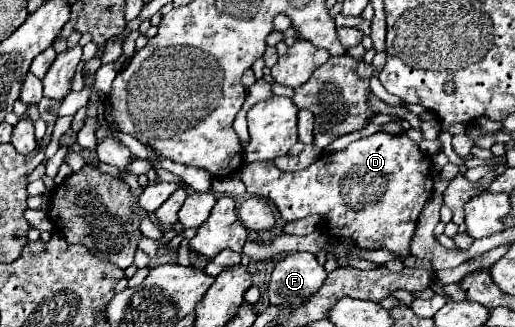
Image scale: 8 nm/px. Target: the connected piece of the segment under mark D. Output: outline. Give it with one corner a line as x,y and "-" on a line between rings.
385,131
353,141
337,153
323,153
303,171
281,171
273,161
243,163
241,181
245,183
247,193
271,199
285,221
297,221
307,215
321,215
329,223
333,237
351,239
361,249
387,249
401,257
409,257
409,241
415,233
417,217
433,195
433,169
429,155
425,155
405,133
391,135

